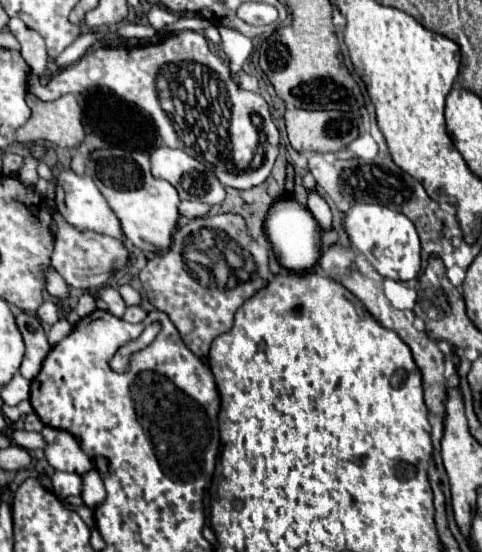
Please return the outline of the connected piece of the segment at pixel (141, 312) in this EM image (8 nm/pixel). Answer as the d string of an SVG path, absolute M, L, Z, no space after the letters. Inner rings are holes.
M133 305L133 307L127 307L125 309L125 315L123 315L123 319L125 321L129 321L129 323L141 323L143 319L145 319L145 309L141 307L141 305Z

